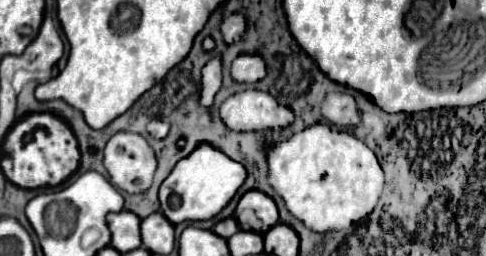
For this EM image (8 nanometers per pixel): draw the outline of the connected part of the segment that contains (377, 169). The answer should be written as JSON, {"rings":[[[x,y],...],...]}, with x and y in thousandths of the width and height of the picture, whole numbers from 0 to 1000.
{"rings":[[[648,484],[595,547],[558,563],[549,617],[553,719],[586,781],[591,820],[648,906],[718,891],[772,813],[788,750],[788,672],[776,609],[714,508]]]}

